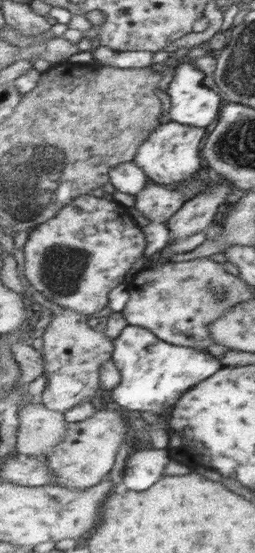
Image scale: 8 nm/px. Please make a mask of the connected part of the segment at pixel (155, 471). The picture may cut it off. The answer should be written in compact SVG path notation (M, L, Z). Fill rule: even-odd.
M134 447L125 462L123 482L128 490L145 491L154 486L164 475L164 470L170 462L168 447L164 449Z

